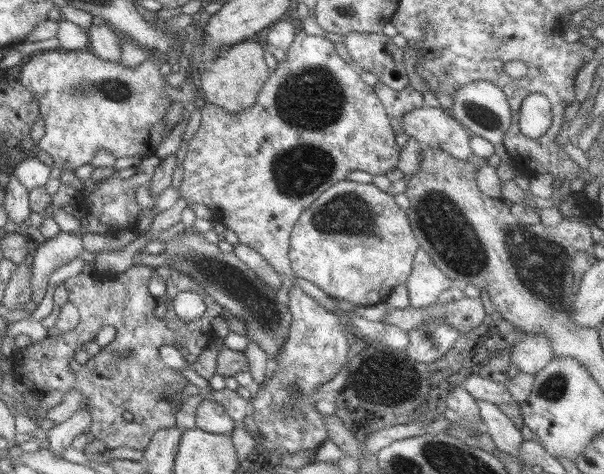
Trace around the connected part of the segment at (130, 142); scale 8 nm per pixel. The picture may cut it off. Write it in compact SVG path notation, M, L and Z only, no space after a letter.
M54 49L32 55L22 65L18 79L36 100L39 117L44 121L44 135L37 142L40 152L62 171L74 171L79 166L90 164L96 151L106 151L114 160L133 155L142 158L154 156L156 147L167 136L162 131L170 131L162 119L173 103L166 96L163 76L158 70L163 57L152 52L140 64L129 68L120 62L102 60L89 51Z

